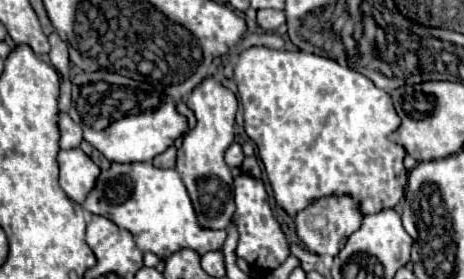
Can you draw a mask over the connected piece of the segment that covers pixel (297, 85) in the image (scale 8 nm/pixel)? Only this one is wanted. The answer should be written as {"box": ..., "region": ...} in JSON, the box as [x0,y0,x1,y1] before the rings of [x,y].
{"box":[234,47,406,215],"region":[[[250,47],[238,55],[234,81],[244,105],[246,135],[258,145],[260,159],[268,169],[274,199],[286,213],[296,215],[300,207],[324,195],[356,195],[364,215],[394,207],[402,199],[406,187],[402,159],[406,151],[388,139],[388,135],[398,129],[400,117],[392,107],[390,95],[378,89],[368,77],[328,57],[304,51]]]}

